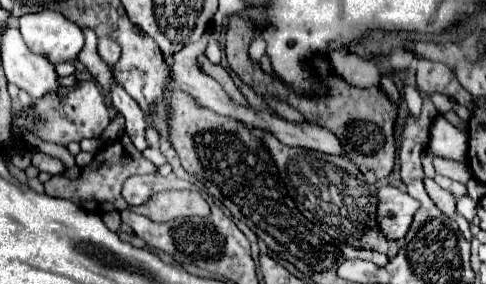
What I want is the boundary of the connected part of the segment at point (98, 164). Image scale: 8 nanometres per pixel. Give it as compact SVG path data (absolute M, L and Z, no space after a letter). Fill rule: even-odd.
M122 132L118 140L110 142L108 146L104 146L100 150L100 154L94 156L94 160L82 168L82 174L76 180L68 180L62 176L52 176L50 180L44 182L44 192L48 196L56 196L56 198L64 198L64 200L72 200L76 206L84 206L84 210L90 212L112 212L112 210L124 210L128 208L128 204L122 198L122 184L126 178L134 176L134 174L154 174L156 166L152 162L148 162L142 152L138 152L130 138Z

